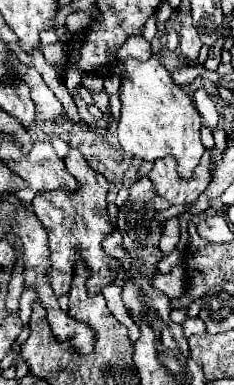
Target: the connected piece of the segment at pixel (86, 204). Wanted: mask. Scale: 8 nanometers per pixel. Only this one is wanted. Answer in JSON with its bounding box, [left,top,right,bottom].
[33,147,121,297]

